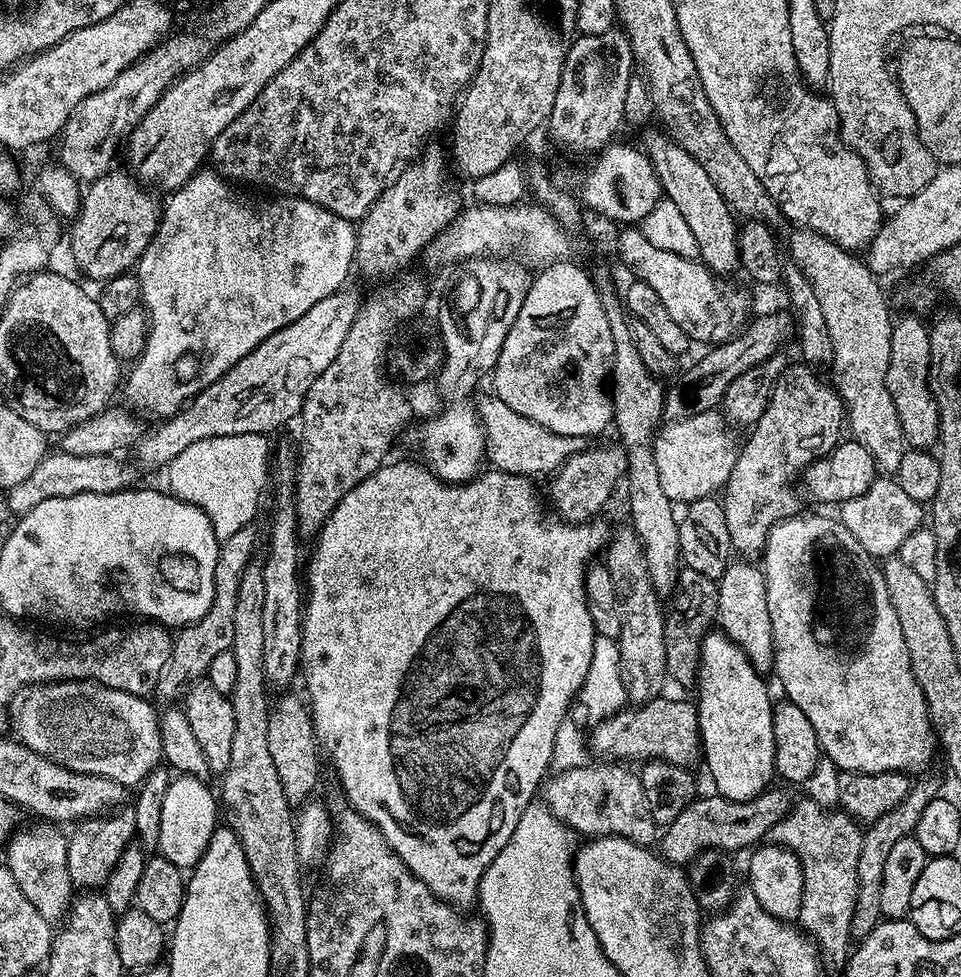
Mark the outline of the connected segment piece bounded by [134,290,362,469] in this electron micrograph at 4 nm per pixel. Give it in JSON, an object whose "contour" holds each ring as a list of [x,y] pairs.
{"contour":[[[341,290],[332,296],[322,298],[322,302],[314,302],[314,306],[310,306],[310,310],[302,314],[302,318],[290,322],[290,326],[270,334],[270,338],[254,346],[254,350],[250,350],[246,358],[234,362],[234,366],[230,366],[230,370],[226,370],[226,374],[222,374],[218,382],[206,386],[206,390],[202,390],[195,398],[189,400],[176,415],[167,417],[163,421],[164,426],[150,436],[145,435],[135,445],[134,453],[136,452],[137,458],[148,468],[163,469],[171,464],[174,458],[178,458],[178,454],[182,454],[186,446],[194,446],[194,442],[234,434],[272,434],[275,428],[282,427],[287,420],[295,421],[299,417],[300,408],[304,405],[304,399],[314,378],[318,378],[318,374],[322,374],[322,370],[326,370],[326,366],[334,362],[334,354],[338,354],[346,334],[350,334],[354,326],[354,318],[361,310],[361,297],[358,298],[348,291]]]}

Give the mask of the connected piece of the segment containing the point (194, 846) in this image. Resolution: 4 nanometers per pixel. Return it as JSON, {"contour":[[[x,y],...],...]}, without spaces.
{"contour":[[[177,775],[166,790],[166,798],[162,798],[162,830],[158,852],[181,870],[196,867],[218,827],[217,793],[213,789],[211,792],[203,783],[205,781],[199,776]]]}

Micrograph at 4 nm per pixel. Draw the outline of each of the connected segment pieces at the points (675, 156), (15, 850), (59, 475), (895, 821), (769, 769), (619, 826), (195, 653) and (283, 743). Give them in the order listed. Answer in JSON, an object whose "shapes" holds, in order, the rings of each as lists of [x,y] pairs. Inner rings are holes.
{"shapes":[[[[663,130],[648,132],[644,136],[642,151],[651,160],[654,170],[658,174],[658,182],[663,195],[682,213],[686,223],[690,225],[690,231],[698,242],[699,261],[705,264],[711,272],[721,278],[727,277],[727,272],[737,271],[740,262],[738,250],[738,220],[728,203],[718,194],[714,182],[706,175],[706,170],[682,150],[682,146],[674,143],[671,136]]],[[[47,823],[37,824],[40,824],[37,828],[21,827],[9,839],[6,867],[10,874],[14,874],[14,882],[18,882],[22,894],[26,894],[34,910],[50,922],[60,922],[67,917],[74,899],[74,885],[68,869],[68,836],[52,829],[55,827]]],[[[64,452],[45,455],[44,460],[26,478],[26,482],[18,482],[18,486],[7,489],[8,508],[15,514],[23,514],[34,510],[43,500],[50,498],[66,498],[83,492],[106,494],[107,492],[123,492],[129,487],[128,476],[124,473],[124,464],[115,455],[111,456],[74,456]]],[[[917,779],[913,783],[912,789],[890,812],[884,814],[882,818],[875,820],[872,824],[863,829],[862,854],[858,854],[858,898],[854,908],[854,918],[852,919],[852,935],[856,938],[869,936],[876,925],[881,923],[880,903],[882,902],[882,873],[886,867],[886,857],[890,854],[890,849],[902,842],[902,838],[913,835],[915,827],[918,826],[918,818],[922,815],[927,804],[938,796],[936,784],[932,780]]],[[[713,630],[705,636],[701,644],[700,674],[698,689],[700,700],[695,701],[700,713],[700,744],[702,760],[708,763],[708,772],[712,775],[712,784],[719,795],[728,800],[752,800],[760,796],[773,783],[776,776],[776,755],[774,754],[774,726],[772,709],[774,700],[768,697],[765,677],[756,672],[745,654],[729,636],[719,630]]],[[[616,762],[600,763],[604,764],[589,763],[583,768],[566,768],[557,771],[556,777],[551,777],[546,804],[552,815],[584,838],[621,836],[635,844],[655,845],[658,826],[648,809],[646,790],[642,790],[639,775],[628,769],[631,767]]],[[[249,526],[238,530],[224,540],[218,550],[218,562],[214,562],[214,602],[210,602],[210,610],[198,622],[187,624],[175,633],[172,642],[172,656],[168,665],[156,683],[155,695],[166,702],[176,702],[187,693],[193,682],[199,681],[214,662],[217,654],[229,651],[234,642],[234,610],[238,606],[238,586],[246,566],[253,563],[256,552],[255,527]]],[[[280,694],[280,697],[275,697],[274,703],[271,705],[269,714],[268,714],[268,737],[270,738],[270,758],[274,758],[274,770],[278,770],[278,782],[282,782],[282,790],[286,794],[289,804],[293,806],[300,806],[309,799],[308,796],[316,788],[316,783],[320,780],[320,760],[322,761],[322,749],[316,738],[316,728],[312,724],[312,714],[311,711],[303,699],[300,700],[296,696],[284,696],[288,694]]]]}

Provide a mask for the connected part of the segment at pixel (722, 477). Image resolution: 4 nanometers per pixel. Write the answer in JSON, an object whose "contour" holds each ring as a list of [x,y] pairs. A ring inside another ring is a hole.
{"contour":[[[713,410],[686,416],[669,423],[664,433],[655,437],[652,445],[657,460],[658,479],[666,498],[673,502],[691,502],[704,496],[716,496],[734,470],[737,441],[732,441],[729,425],[719,411]]]}

